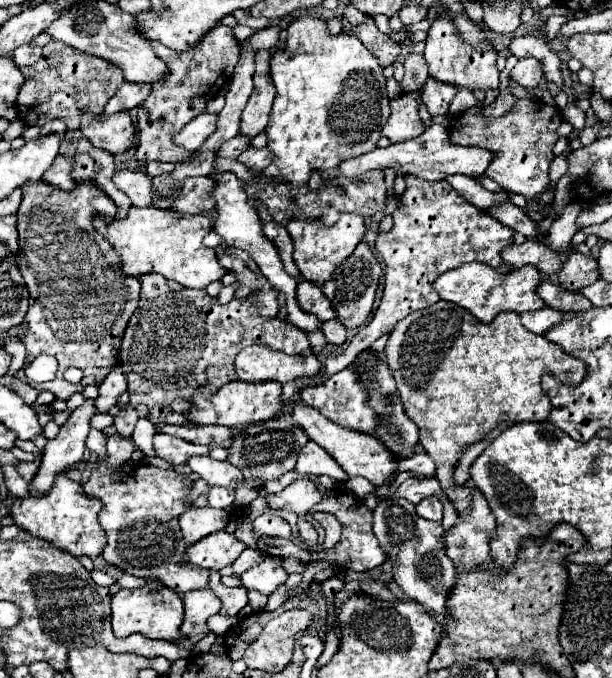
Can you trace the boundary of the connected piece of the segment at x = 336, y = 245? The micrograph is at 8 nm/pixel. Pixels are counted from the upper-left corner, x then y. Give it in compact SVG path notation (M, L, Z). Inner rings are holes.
M342 214L342 218L326 228L322 222L308 222L308 220L290 220L286 226L292 242L294 242L294 262L302 274L304 280L322 286L328 282L334 274L334 270L354 252L354 248L362 242L362 236L366 232L364 218L358 214Z

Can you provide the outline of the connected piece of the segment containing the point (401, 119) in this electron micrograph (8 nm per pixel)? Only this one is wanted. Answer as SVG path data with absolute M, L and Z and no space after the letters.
M420 90L416 92L402 92L398 98L390 100L390 118L382 128L382 136L386 136L390 142L402 142L408 138L416 138L424 132L424 124L418 116L420 106Z

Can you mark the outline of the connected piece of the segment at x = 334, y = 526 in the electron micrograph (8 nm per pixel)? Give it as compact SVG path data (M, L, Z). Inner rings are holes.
M324 512L313 513L313 518L326 532L326 542L322 542L322 549L332 548L340 540L340 532L342 532L340 522L332 514Z

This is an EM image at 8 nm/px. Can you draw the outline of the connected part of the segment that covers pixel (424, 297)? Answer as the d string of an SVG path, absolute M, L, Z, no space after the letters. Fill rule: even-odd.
M408 176L406 192L402 194L400 202L402 206L398 206L392 214L394 228L386 234L378 234L374 246L386 264L382 302L372 322L360 328L356 338L346 342L344 348L324 360L324 370L320 372L320 376L324 378L330 378L332 374L356 364L356 358L364 350L372 348L372 344L380 336L390 334L398 320L438 302L440 296L432 296L432 284L444 272L474 260L480 260L502 274L512 270L508 264L504 264L500 252L514 242L514 230L492 218L488 212L468 204L468 200L464 200L452 186L444 182L426 182Z

